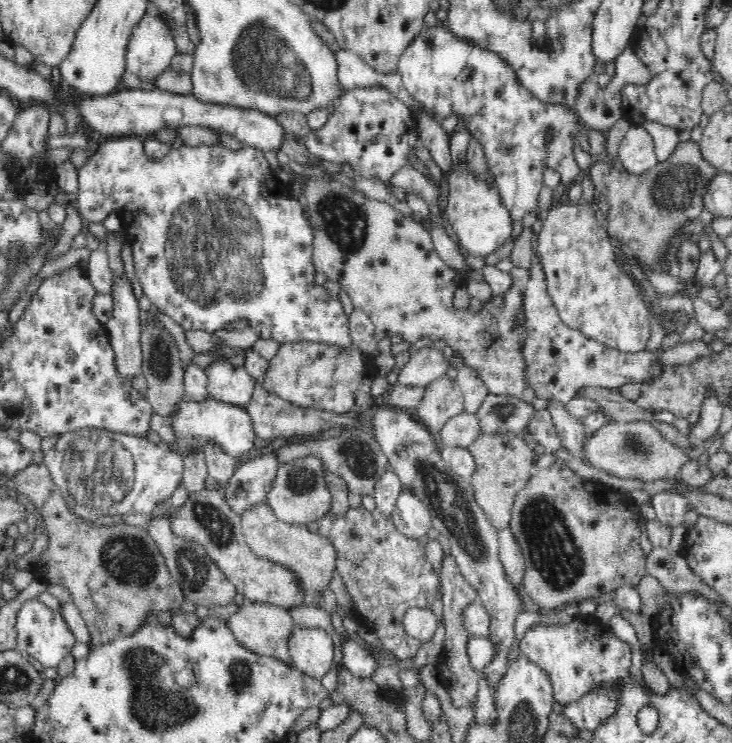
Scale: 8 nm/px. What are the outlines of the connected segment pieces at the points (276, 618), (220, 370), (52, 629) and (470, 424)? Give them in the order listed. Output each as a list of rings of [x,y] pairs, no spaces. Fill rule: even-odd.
[[[245,602],[244,609],[230,616],[225,622],[226,626],[233,632],[237,639],[252,652],[273,656],[291,664],[288,645],[286,645],[286,636],[290,634],[293,620],[290,613],[282,607],[269,603]]]
[[[215,360],[207,369],[207,390],[218,400],[228,400],[245,407],[254,392],[253,377],[245,367],[234,367],[226,361]]]
[[[37,598],[26,600],[18,611],[17,621],[18,650],[35,658],[46,668],[57,668],[58,664],[70,656],[75,643],[72,631],[62,621],[60,615],[46,607]]]
[[[462,410],[446,421],[438,437],[445,446],[469,448],[480,433],[478,417],[475,413]]]

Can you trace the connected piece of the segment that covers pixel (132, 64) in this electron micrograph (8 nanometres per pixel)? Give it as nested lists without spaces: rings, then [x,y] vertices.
[[[149,11],[134,27],[124,56],[126,72],[135,74],[142,82],[151,82],[170,66],[177,49],[168,21]]]

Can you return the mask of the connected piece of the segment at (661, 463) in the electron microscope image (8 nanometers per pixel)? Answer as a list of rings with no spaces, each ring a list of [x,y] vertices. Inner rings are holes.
[[[612,420],[589,437],[585,445],[586,453],[594,467],[620,479],[652,482],[674,480],[679,477],[682,466],[692,460],[688,448],[665,440],[665,437],[647,422],[619,423]]]

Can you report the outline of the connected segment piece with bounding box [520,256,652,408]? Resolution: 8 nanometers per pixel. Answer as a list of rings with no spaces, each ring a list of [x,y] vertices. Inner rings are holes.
[[[536,256],[530,266],[531,276],[523,295],[526,324],[520,353],[522,357],[522,379],[541,407],[550,403],[564,403],[572,399],[576,388],[598,386],[619,388],[627,382],[644,380],[644,372],[650,364],[652,352],[625,353],[618,349],[600,346],[600,343],[585,337],[580,331],[566,326],[546,292],[546,283]]]

